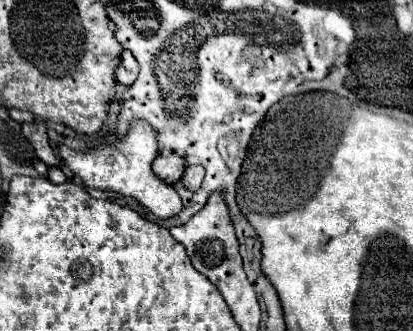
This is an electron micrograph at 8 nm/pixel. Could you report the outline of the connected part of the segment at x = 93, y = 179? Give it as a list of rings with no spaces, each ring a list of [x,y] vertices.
[[[135,118],[123,138],[97,146],[97,148],[91,148],[89,152],[73,150],[65,144],[59,144],[57,152],[65,160],[65,164],[71,168],[71,172],[83,180],[85,186],[135,198],[139,204],[149,208],[159,218],[177,216],[183,208],[181,198],[175,192],[175,188],[171,184],[159,180],[155,176],[155,172],[151,170],[151,164],[153,164],[155,156],[159,154],[159,144],[157,144],[157,132],[145,120]]]

